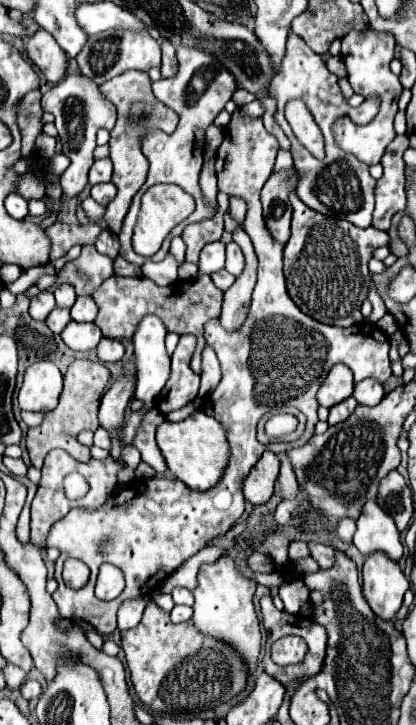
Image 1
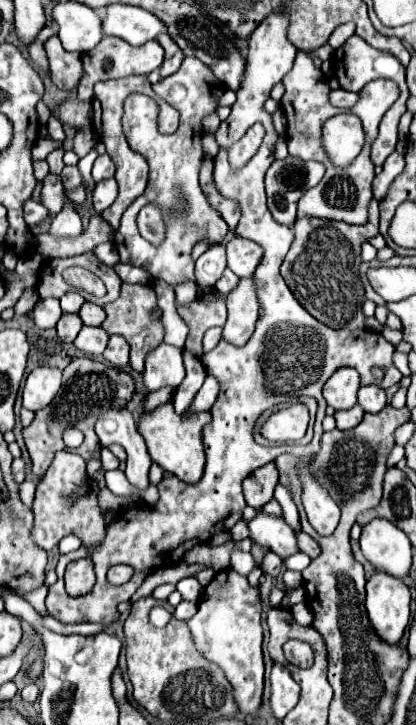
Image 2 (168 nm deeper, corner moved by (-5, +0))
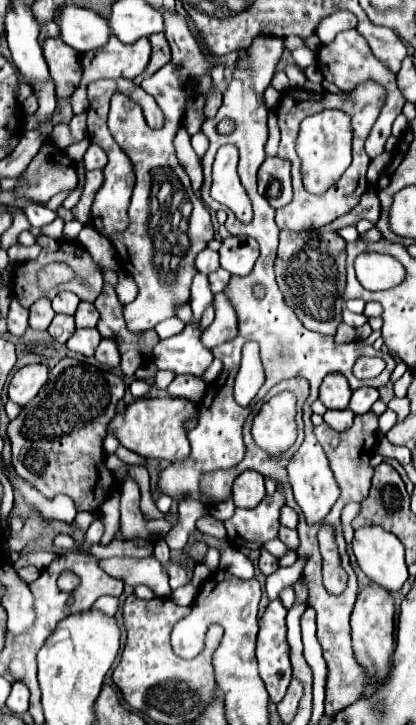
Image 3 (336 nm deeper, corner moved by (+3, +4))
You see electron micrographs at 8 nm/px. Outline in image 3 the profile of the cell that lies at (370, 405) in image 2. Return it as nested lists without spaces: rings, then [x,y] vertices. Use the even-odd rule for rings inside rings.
[[[360,387],[352,393],[348,407],[354,411],[354,415],[364,415],[376,401],[378,401],[378,391],[374,387]]]

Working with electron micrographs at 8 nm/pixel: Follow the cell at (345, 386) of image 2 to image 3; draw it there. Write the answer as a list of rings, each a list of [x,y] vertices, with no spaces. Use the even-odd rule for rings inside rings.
[[[328,375],[320,385],[320,401],[326,409],[346,409],[352,397],[352,389],[344,375]]]

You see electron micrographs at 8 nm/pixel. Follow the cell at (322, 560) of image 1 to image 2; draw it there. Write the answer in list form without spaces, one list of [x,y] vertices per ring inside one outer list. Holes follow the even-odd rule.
[[[298,533],[296,537],[298,537],[298,547],[300,547],[300,551],[302,551],[302,553],[310,555],[312,559],[316,559],[316,557],[322,553],[320,545],[318,545],[318,543],[308,535],[308,533]]]

